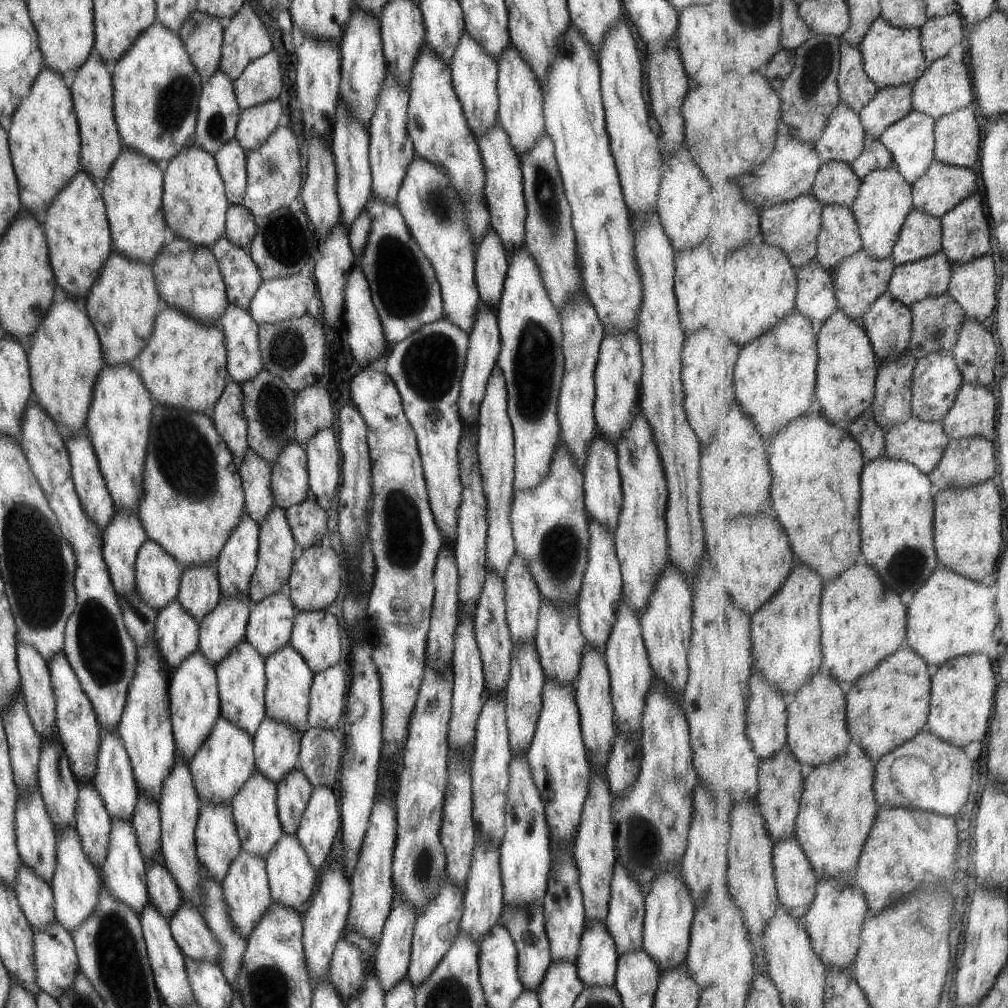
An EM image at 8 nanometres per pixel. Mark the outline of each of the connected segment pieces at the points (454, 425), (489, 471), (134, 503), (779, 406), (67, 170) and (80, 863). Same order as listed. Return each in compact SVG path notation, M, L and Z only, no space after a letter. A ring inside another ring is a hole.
M442 315L392 345L385 361L381 361L379 366L391 378L402 400L405 416L416 436L428 505L435 526L442 538L451 543L451 548L456 537L456 510L461 500L462 489L458 444L463 424L458 413L457 399L467 347L468 334L453 326Z
M497 365L491 370L486 389L478 408L476 426L476 453L478 469L486 500L486 543L485 566L497 577L502 578L510 558L514 555L514 538L510 525L509 509L512 501L514 477L514 442L512 426L506 411L507 389L503 373Z
M103 364L94 382L85 431L114 510L119 513L136 514L142 494L143 463L153 405L148 390L130 366Z
M795 312L769 333L747 343L740 349L734 375L737 402L751 417L757 432L770 443L789 422L816 406L817 346L812 322Z
M40 69L32 82L29 94L22 98L10 116L9 150L12 167L19 189L21 203L20 216L31 215L40 225L44 221L46 210L52 198L75 176L80 166L80 138L75 111L73 110L70 88L67 88L61 75L51 69Z
M75 828L55 829L55 868L50 880L52 900L54 902L55 922L59 923L68 933L77 928L98 904L100 873L83 854L80 838Z

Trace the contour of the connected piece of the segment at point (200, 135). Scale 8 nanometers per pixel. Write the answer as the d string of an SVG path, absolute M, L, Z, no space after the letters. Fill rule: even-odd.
M217 69L201 84L196 125L190 143L212 155L214 155L224 143L234 137L241 110L236 103L232 82L233 80L227 78L225 73Z

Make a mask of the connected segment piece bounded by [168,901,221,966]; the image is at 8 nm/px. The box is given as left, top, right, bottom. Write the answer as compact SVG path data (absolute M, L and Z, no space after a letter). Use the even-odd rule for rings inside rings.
M181 901L168 925L173 940L185 957L219 966L220 944L206 925L199 908Z

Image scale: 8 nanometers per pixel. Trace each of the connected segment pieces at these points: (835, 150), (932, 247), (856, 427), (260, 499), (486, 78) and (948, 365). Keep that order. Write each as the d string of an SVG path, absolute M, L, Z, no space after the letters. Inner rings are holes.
M841 102L815 147L823 164L831 161L851 164L863 154L867 135L860 115Z
M913 209L902 227L898 244L892 257L896 265L907 265L922 261L944 250L942 246L943 227L940 218Z
M870 414L848 424L851 436L862 446L866 465L874 463L886 454L886 432L881 430Z
M251 449L237 462L244 494L244 513L259 524L270 512L274 502L270 491L270 464Z
M464 30L452 54L449 68L453 92L462 106L469 130L474 136L486 133L496 123L498 109L496 60L489 56Z
M934 354L914 362L914 414L924 421L942 422L954 407L964 378L954 355Z

